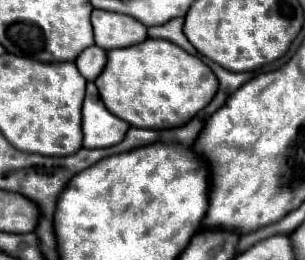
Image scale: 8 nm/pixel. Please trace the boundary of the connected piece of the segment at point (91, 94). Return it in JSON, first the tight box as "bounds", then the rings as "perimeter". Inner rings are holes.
{"bounds":[83,82,129,148],"perimeter":[[[87,82],[87,96],[83,102],[83,146],[107,148],[125,136],[129,124],[111,114],[97,94],[97,86]]]}

